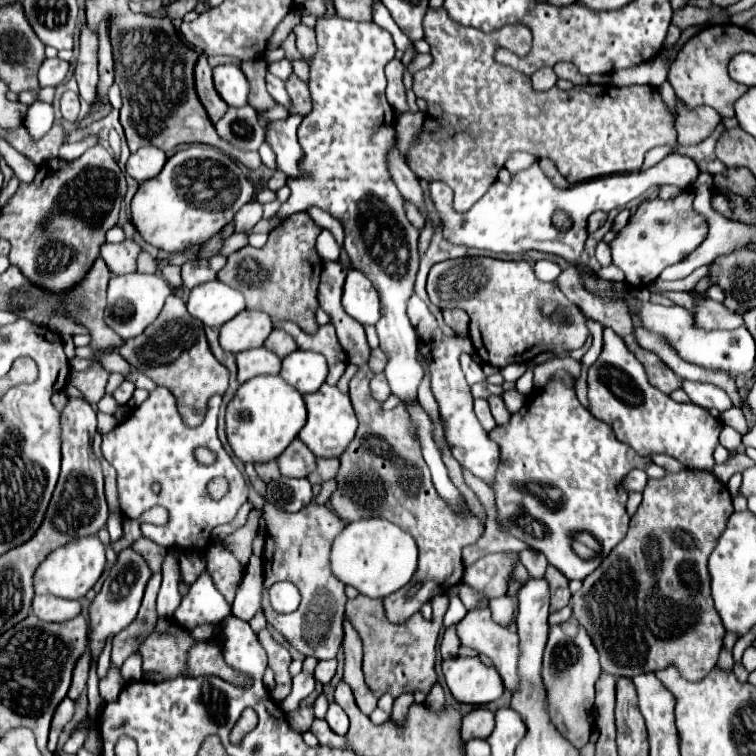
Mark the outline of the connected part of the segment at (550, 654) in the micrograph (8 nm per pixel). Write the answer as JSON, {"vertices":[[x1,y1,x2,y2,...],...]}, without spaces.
{"vertices":[[574,618,550,628,548,644,544,650,542,678,548,690,548,712,560,734,578,750,588,742,594,726,594,682,600,674,598,652,586,628]]}

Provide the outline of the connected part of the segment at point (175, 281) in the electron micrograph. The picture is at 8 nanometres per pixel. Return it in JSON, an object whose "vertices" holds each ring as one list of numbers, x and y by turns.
{"vertices":[[164,266,164,278,174,286,174,288,180,288,182,286,182,280,180,280,180,268,178,266]]}

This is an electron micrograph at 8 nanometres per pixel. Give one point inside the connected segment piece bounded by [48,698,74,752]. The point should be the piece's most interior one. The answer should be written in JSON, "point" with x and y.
{"point":[64,712]}

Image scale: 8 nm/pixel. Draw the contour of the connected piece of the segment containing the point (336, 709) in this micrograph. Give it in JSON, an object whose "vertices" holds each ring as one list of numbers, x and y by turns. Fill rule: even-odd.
{"vertices":[[336,702,330,704,328,714,326,714,326,722,328,722,328,726,330,726,336,734,340,734,340,736,344,736,346,730,348,730,348,716,346,716,346,712,344,712]]}

